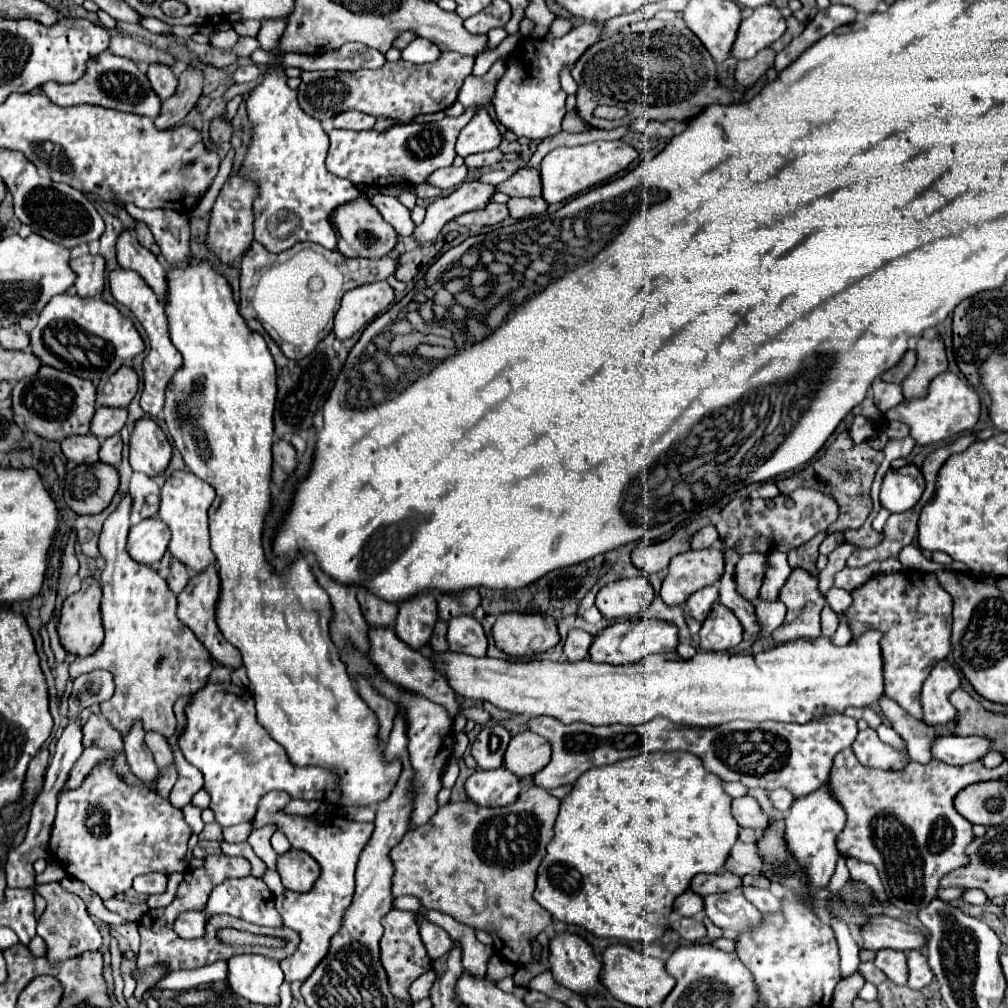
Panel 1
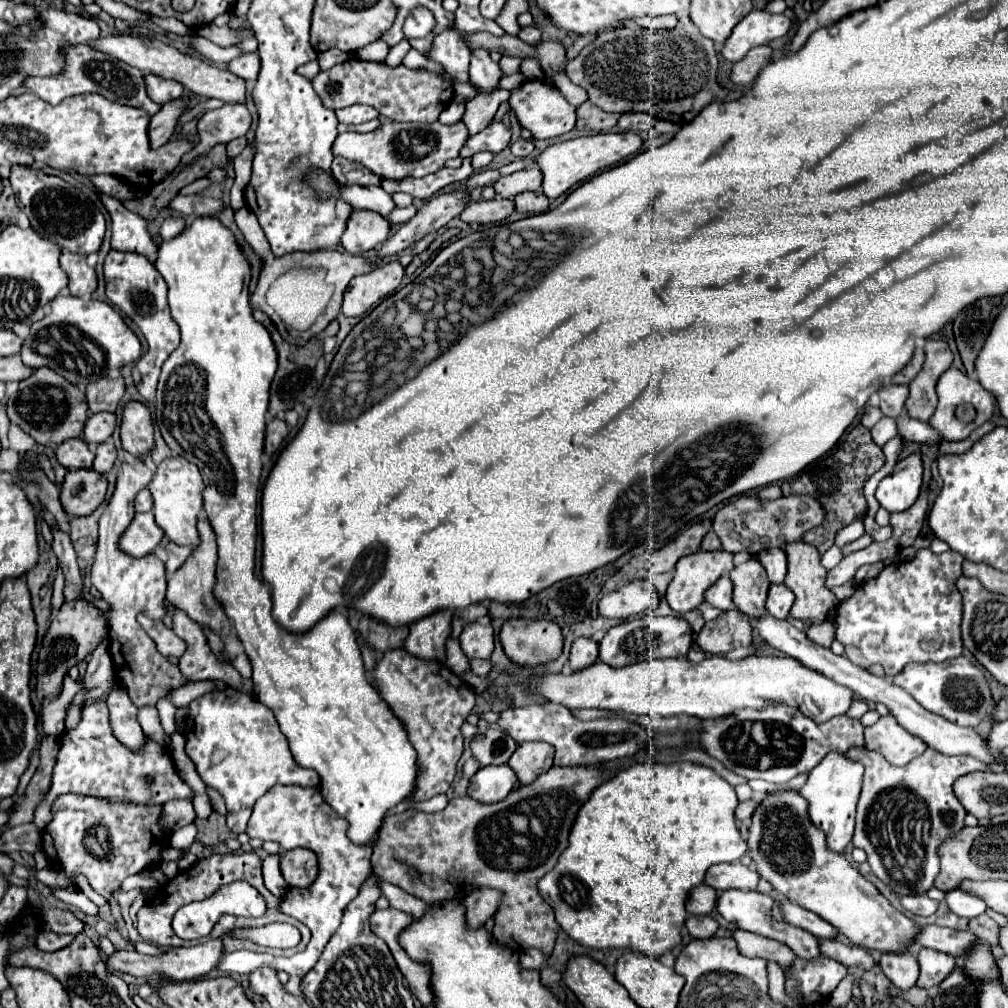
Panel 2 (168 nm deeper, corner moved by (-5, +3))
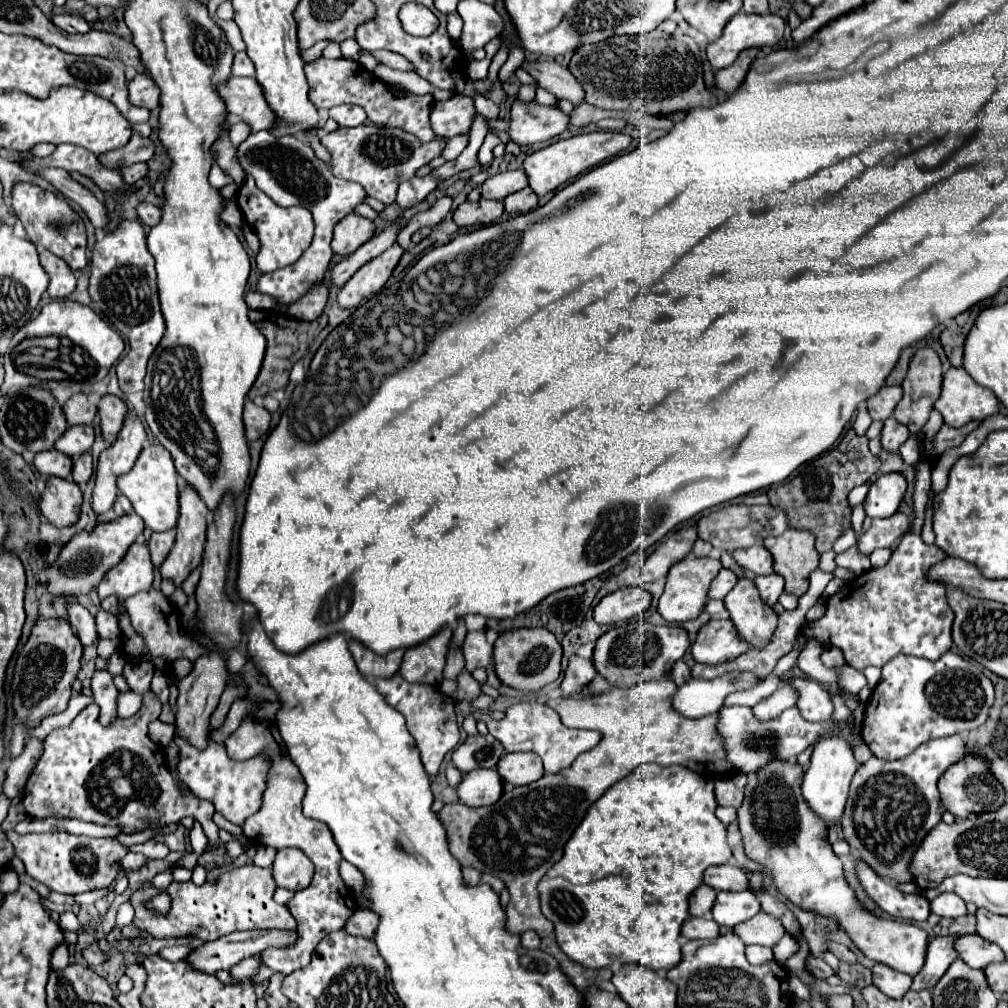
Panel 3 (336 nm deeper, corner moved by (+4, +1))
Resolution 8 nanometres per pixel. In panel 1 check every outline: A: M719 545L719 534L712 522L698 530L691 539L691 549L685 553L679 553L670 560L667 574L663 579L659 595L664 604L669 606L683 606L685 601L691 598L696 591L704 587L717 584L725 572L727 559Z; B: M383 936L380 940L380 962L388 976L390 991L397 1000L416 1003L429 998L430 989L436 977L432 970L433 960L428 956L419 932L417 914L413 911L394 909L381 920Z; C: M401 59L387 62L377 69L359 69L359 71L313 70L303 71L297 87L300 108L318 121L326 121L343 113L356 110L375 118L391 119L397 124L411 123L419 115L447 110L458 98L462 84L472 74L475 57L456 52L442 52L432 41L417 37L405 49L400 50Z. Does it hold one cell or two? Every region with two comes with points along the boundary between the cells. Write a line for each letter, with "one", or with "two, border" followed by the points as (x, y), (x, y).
A: two, border (717, 546), (704, 548), (691, 549)
B: two, border (431, 970), (420, 974), (407, 988), (411, 1001)
C: two, border (443, 52), (436, 60), (429, 62), (417, 63), (401, 59)

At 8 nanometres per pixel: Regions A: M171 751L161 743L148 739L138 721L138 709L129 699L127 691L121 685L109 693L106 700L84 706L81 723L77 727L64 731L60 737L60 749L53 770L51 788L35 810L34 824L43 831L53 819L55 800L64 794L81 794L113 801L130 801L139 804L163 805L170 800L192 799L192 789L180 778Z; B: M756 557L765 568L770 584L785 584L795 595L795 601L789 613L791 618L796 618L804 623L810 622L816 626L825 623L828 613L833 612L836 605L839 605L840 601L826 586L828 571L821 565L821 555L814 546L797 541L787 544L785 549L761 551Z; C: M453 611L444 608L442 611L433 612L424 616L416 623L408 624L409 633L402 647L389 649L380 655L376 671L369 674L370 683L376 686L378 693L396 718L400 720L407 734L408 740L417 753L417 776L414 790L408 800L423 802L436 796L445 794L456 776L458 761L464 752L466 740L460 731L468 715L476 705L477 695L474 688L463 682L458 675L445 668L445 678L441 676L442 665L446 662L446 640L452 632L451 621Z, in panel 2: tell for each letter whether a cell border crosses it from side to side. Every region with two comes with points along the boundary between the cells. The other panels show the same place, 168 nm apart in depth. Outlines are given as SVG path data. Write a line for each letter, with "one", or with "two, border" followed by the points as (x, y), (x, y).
A: two, border (105, 700), (112, 733), (127, 748), (131, 751), (138, 751), (148, 739)
B: two, border (784, 549), (787, 563), (784, 583)
C: two, border (402, 646), (411, 654), (435, 660), (441, 665)

